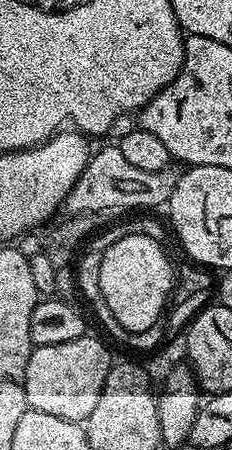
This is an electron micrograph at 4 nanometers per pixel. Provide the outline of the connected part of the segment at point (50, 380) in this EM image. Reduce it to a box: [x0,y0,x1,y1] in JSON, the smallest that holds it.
[25,333,110,424]

